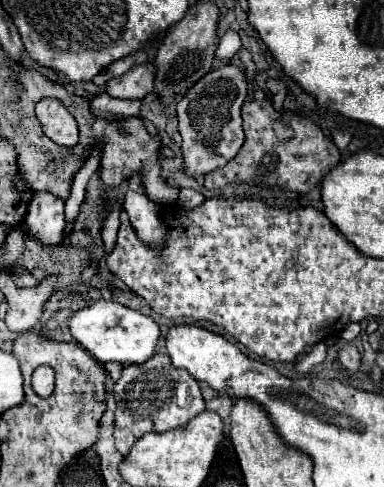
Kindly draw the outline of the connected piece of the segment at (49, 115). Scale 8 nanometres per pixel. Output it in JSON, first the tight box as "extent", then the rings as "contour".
{"extent":[36,98,78,148],"contour":[[[44,98],[36,104],[36,118],[42,124],[42,132],[58,146],[64,148],[74,148],[78,144],[78,124],[74,120],[74,116],[66,110],[66,106],[62,102],[58,102],[56,98]]]}

